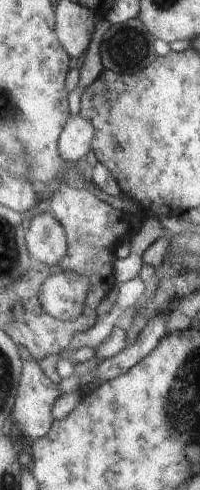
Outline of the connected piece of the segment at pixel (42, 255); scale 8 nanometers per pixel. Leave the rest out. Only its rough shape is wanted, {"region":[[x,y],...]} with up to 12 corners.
{"region":[[47,206],[30,215],[30,258],[57,265],[67,252],[61,223]]}

